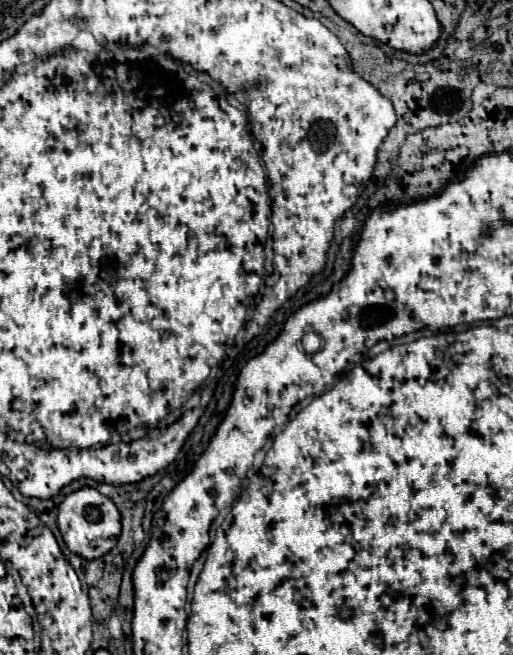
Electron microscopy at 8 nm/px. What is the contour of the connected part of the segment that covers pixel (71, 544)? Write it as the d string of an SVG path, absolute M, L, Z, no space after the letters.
M83 487L83 489L67 495L65 501L59 505L57 527L71 553L75 553L83 559L99 559L115 547L115 543L121 535L121 515L111 499L101 495L97 489Z

